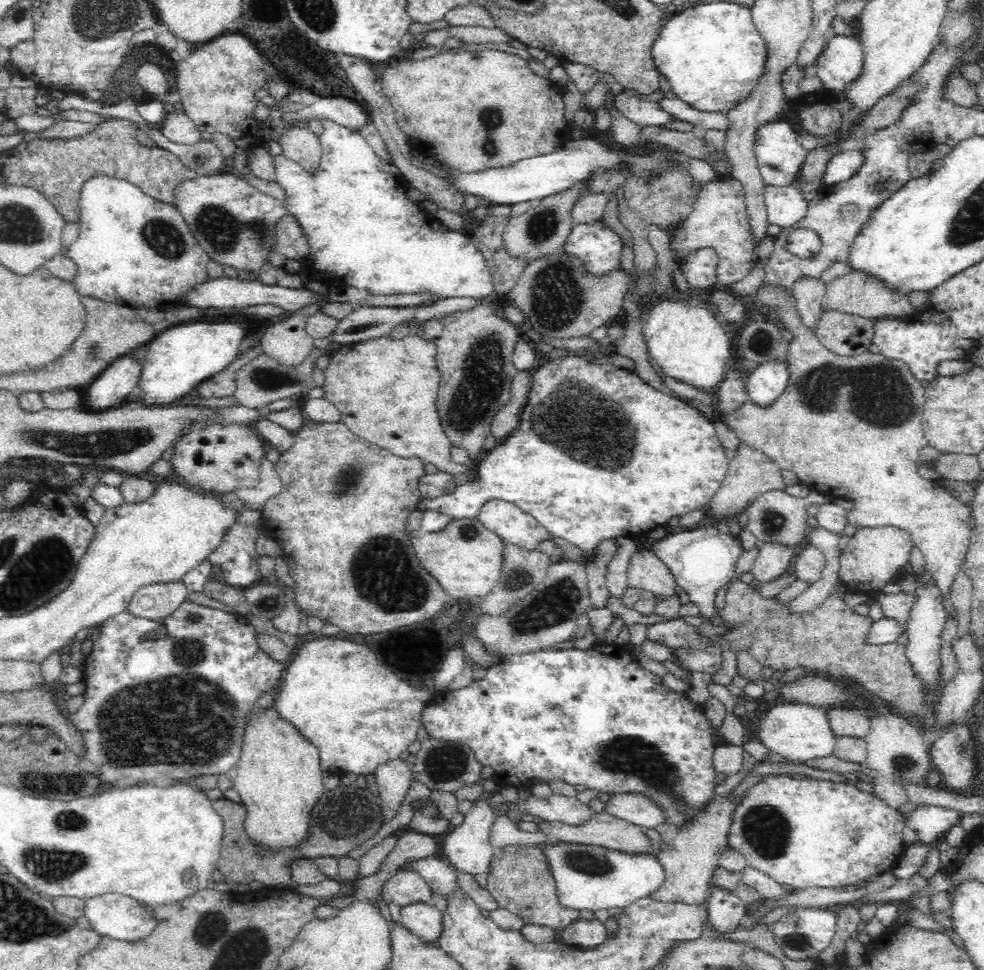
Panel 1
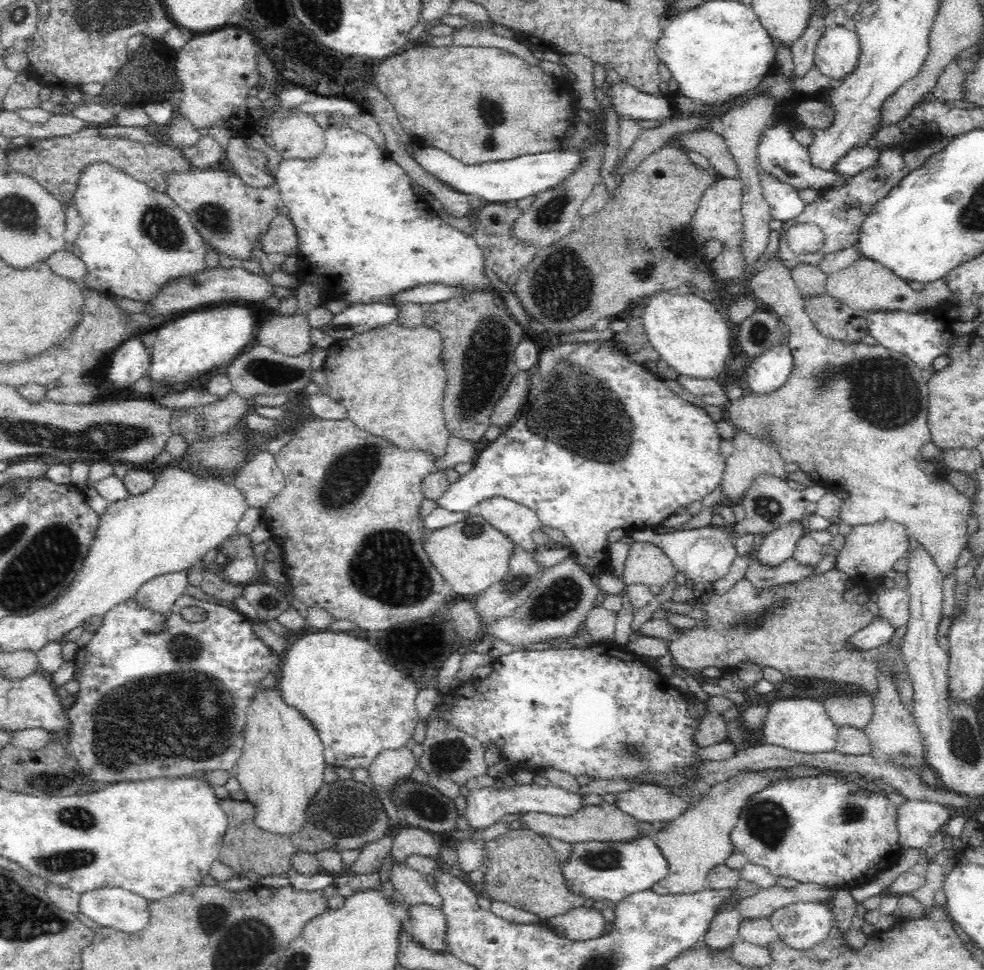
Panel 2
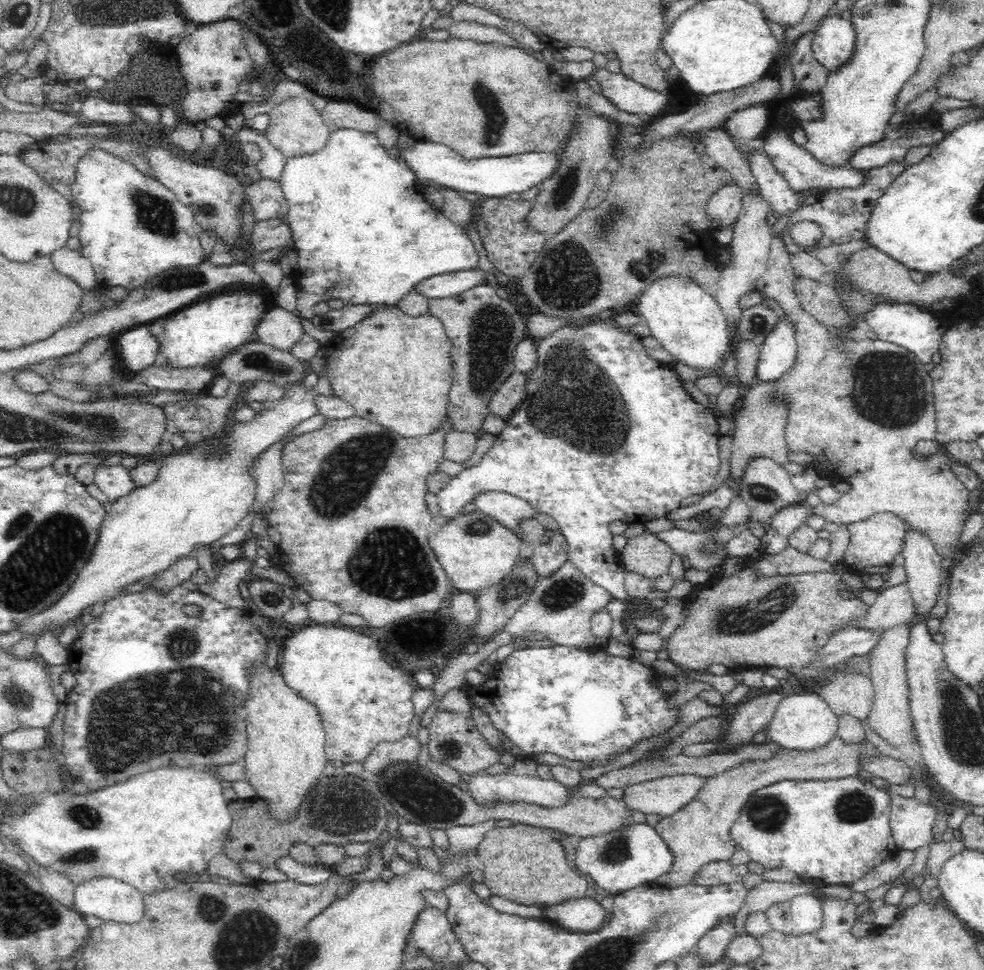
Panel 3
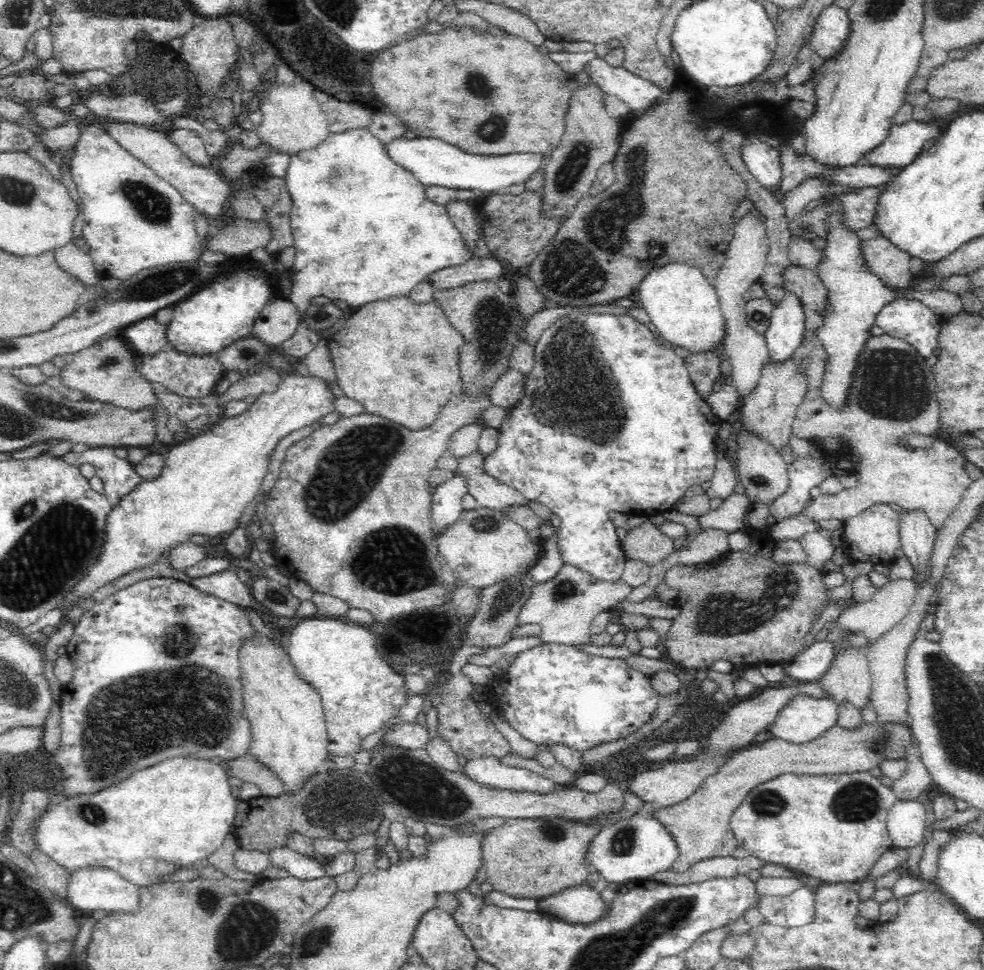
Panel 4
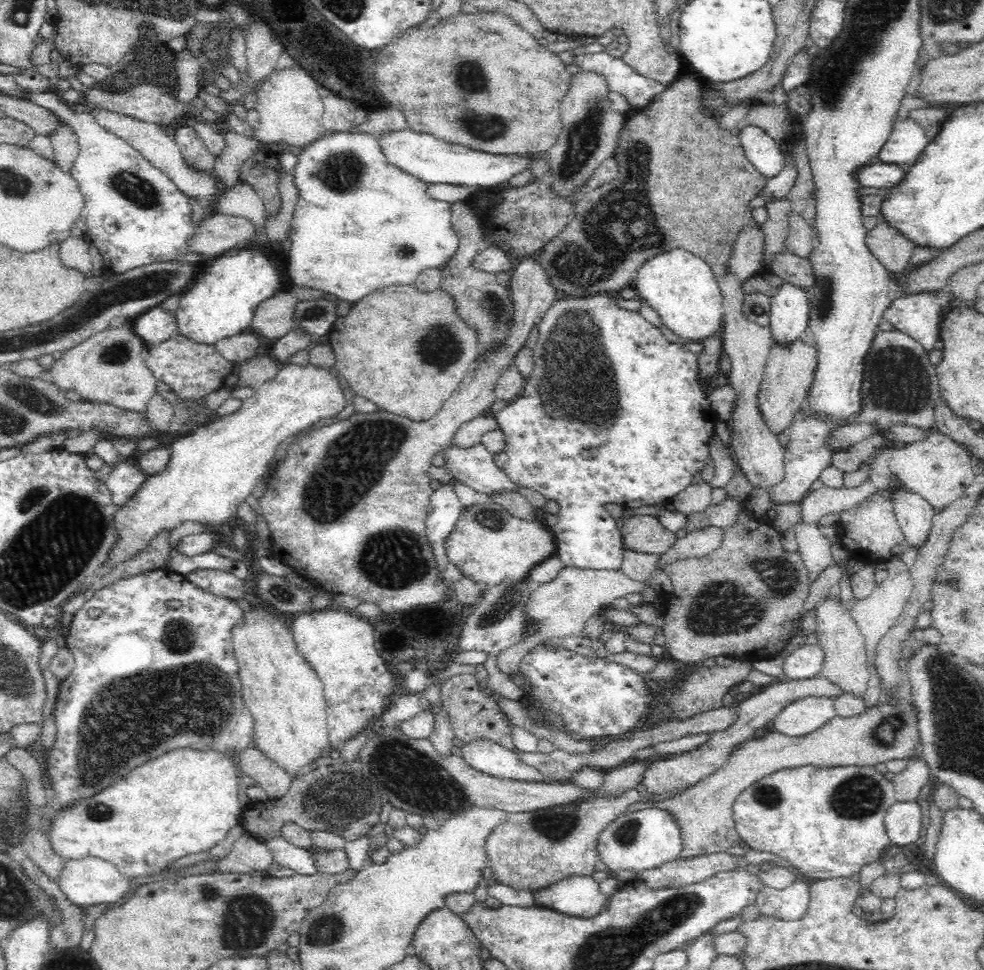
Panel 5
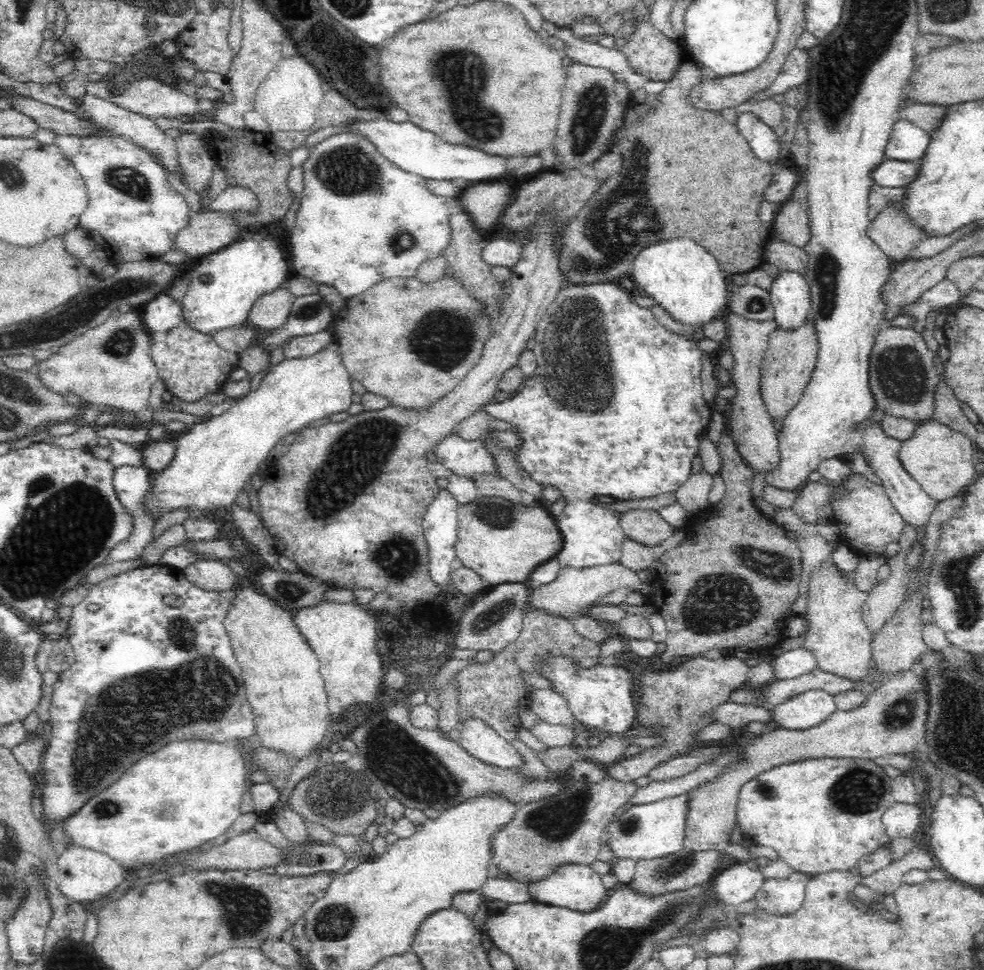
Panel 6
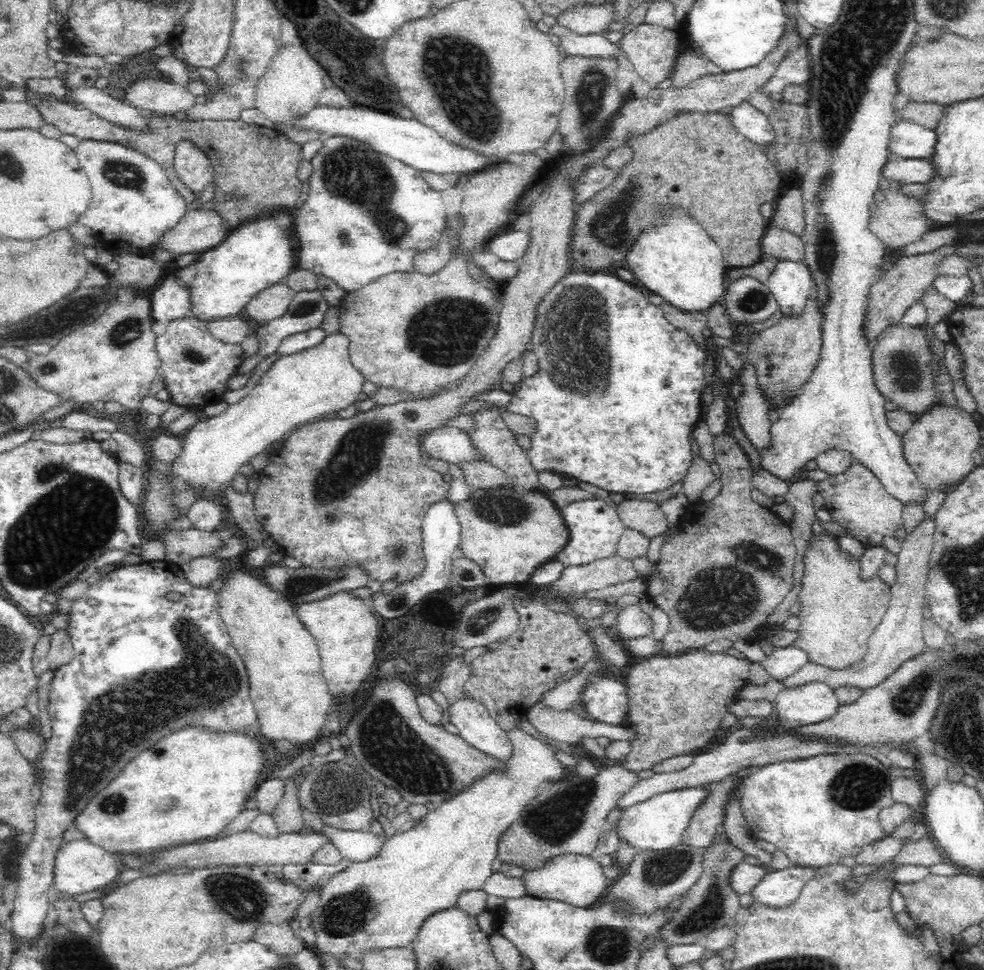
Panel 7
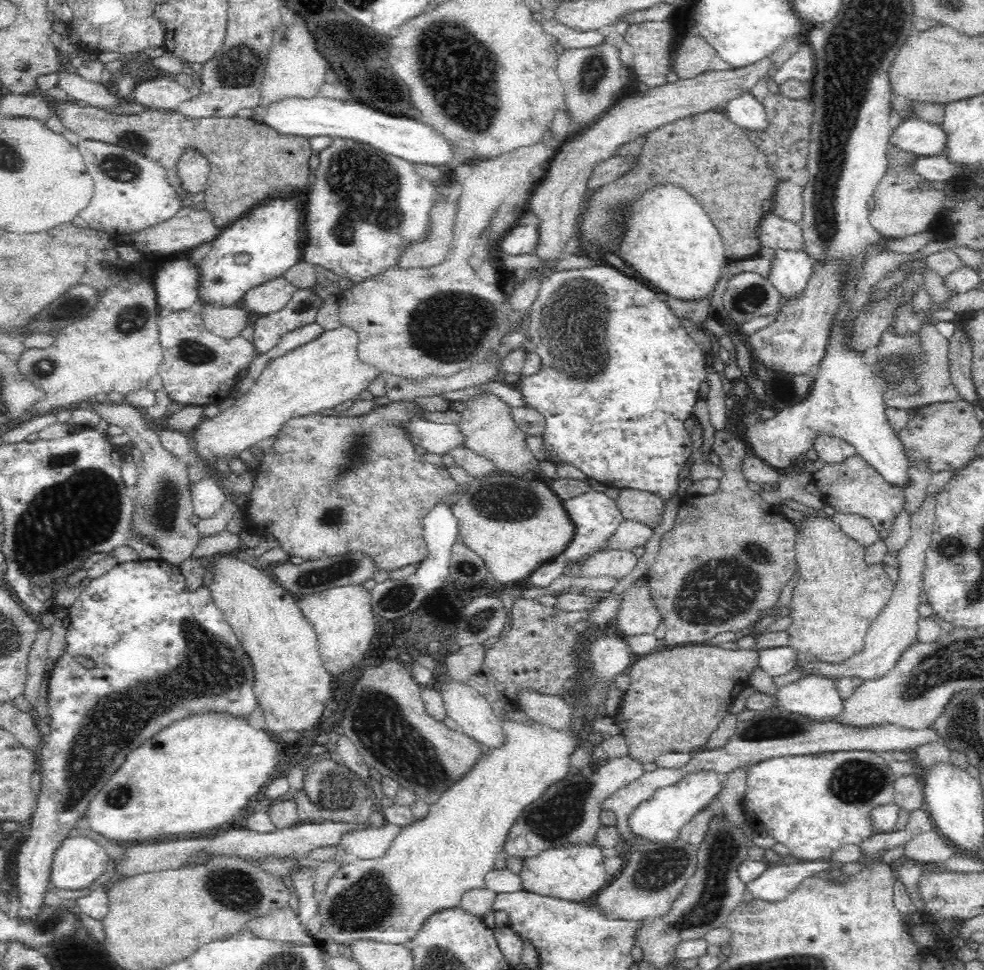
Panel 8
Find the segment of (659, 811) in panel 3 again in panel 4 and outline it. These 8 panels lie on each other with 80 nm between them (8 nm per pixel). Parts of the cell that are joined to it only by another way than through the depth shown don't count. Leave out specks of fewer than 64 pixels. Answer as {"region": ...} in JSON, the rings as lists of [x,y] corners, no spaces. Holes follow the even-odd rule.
{"region":[[[821,678],[813,682],[795,683],[794,686],[766,687],[762,694],[751,700],[740,702],[734,706],[722,722],[723,724],[713,732],[710,732],[704,739],[702,749],[695,755],[679,757],[664,762],[656,762],[653,769],[644,770],[638,773],[634,782],[628,790],[634,791],[645,803],[654,803],[660,806],[674,806],[682,802],[688,795],[691,795],[711,774],[714,774],[738,750],[746,748],[755,742],[755,736],[763,732],[767,726],[775,722],[776,716],[796,696],[813,697],[822,699],[829,697]]]}

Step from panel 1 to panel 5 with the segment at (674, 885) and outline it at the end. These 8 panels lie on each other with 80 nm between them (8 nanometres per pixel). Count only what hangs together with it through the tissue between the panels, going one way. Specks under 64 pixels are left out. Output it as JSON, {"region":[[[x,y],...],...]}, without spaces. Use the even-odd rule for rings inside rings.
{"region":[[[894,686],[894,688],[890,688],[886,694],[881,694],[880,702],[876,702],[874,706],[870,706],[868,710],[864,709],[862,713],[857,715],[848,715],[848,716],[833,716],[830,720],[827,720],[826,724],[822,726],[822,728],[818,730],[814,730],[814,732],[810,732],[810,734],[802,735],[802,736],[790,736],[786,734],[782,734],[782,732],[770,732],[770,734],[766,733],[763,738],[754,738],[748,740],[748,742],[742,743],[730,756],[730,760],[722,767],[719,768],[714,774],[711,774],[706,779],[702,779],[697,783],[694,783],[691,787],[676,793],[672,798],[667,799],[665,802],[662,802],[658,805],[650,805],[650,807],[657,806],[662,808],[667,808],[667,810],[671,810],[675,815],[675,818],[678,821],[678,825],[680,825],[681,830],[681,839],[682,839],[682,852],[680,857],[691,857],[694,855],[703,855],[703,854],[712,854],[712,853],[719,853],[719,852],[727,852],[730,848],[741,842],[740,835],[736,830],[736,823],[734,822],[734,812],[733,812],[733,805],[737,800],[737,796],[744,790],[747,786],[750,786],[750,783],[756,782],[759,778],[766,776],[767,774],[773,773],[774,771],[786,768],[786,767],[797,767],[802,766],[805,764],[812,764],[812,765],[874,765],[877,763],[886,763],[895,758],[907,758],[911,760],[914,757],[914,752],[916,752],[916,747],[918,744],[921,743],[920,732],[918,729],[918,712],[917,707],[913,703],[912,695],[910,694],[911,698],[904,698],[902,696],[902,686]]]}

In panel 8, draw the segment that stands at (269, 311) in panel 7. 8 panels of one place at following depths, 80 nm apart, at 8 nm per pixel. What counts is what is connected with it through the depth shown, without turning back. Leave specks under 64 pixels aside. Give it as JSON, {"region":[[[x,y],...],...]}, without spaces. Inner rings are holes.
{"region":[[[283,275],[268,279],[266,282],[251,286],[244,294],[242,303],[247,312],[266,316],[269,312],[280,310],[297,291]]]}

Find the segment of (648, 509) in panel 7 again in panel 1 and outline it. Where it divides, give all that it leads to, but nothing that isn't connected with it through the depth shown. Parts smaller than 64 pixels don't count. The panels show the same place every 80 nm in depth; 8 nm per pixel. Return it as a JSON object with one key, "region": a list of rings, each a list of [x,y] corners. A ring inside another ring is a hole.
{"region":[[[648,545],[638,546],[630,555],[627,583],[630,588],[652,591],[662,602],[672,601],[677,586],[670,567]]]}

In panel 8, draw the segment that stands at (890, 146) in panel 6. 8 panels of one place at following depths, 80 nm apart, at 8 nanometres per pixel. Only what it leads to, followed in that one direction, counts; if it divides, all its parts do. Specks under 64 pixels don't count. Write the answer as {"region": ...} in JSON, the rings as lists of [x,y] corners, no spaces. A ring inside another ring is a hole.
{"region":[[[916,117],[895,121],[889,142],[922,157],[944,154],[948,150],[944,127]]]}

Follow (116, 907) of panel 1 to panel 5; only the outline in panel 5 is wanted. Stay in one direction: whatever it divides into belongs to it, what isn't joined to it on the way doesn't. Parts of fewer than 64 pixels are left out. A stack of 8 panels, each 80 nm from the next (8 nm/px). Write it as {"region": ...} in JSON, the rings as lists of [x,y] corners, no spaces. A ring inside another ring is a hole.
{"region":[[[92,855],[66,859],[56,881],[68,900],[83,908],[96,904],[118,904],[131,895],[133,890],[130,879],[120,873],[117,866],[105,858]]]}

